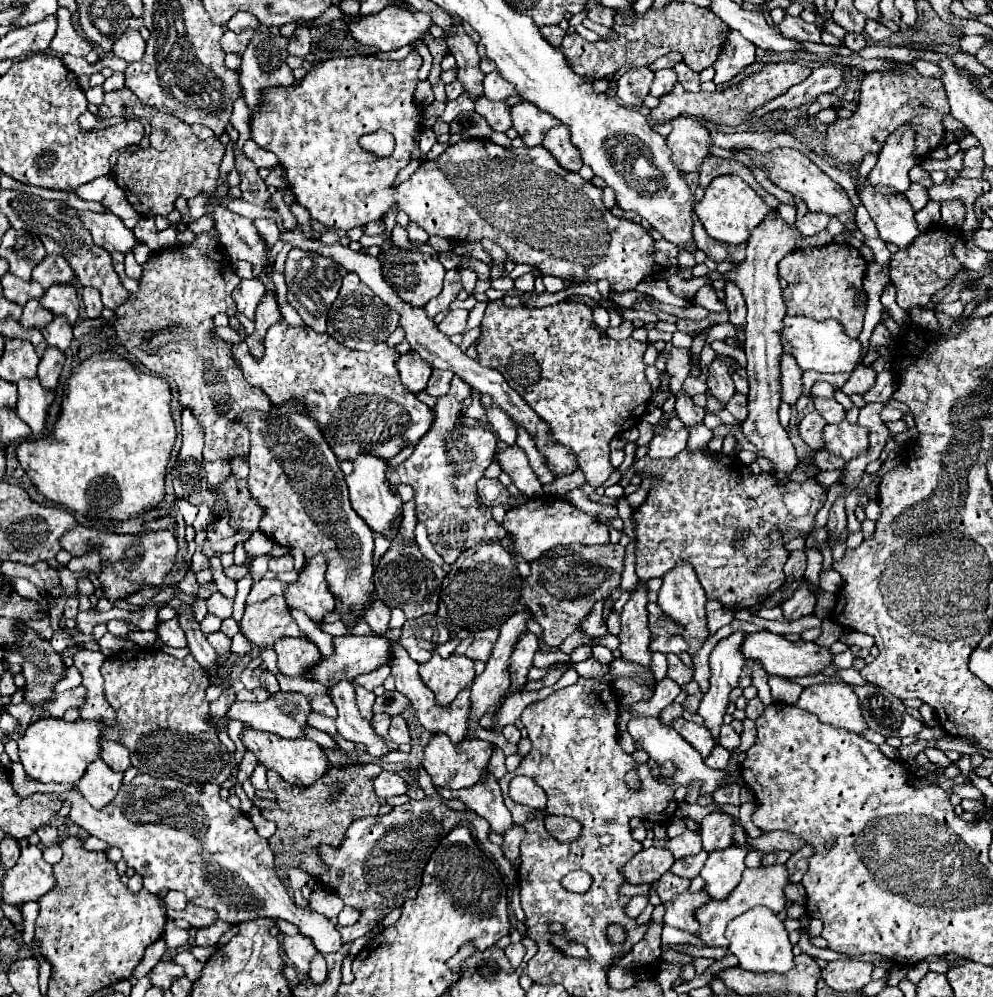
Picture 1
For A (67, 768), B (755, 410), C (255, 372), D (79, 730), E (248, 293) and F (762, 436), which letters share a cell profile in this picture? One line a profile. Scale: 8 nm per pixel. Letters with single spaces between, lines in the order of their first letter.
A D
B F
C
E

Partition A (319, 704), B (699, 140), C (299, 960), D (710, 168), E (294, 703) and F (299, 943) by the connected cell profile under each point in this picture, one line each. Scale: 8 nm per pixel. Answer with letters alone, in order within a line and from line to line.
A
B
C F
D
E

